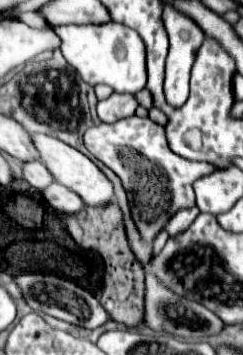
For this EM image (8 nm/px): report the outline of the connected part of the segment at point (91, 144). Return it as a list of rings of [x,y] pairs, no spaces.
[[[133,115],[115,123],[93,125],[85,133],[85,147],[121,179],[129,199],[133,223],[145,243],[151,243],[157,233],[165,229],[169,217],[195,205],[193,181],[217,169],[205,161],[189,161],[185,157],[177,157],[165,141],[165,129],[153,123],[149,117],[141,119]]]

